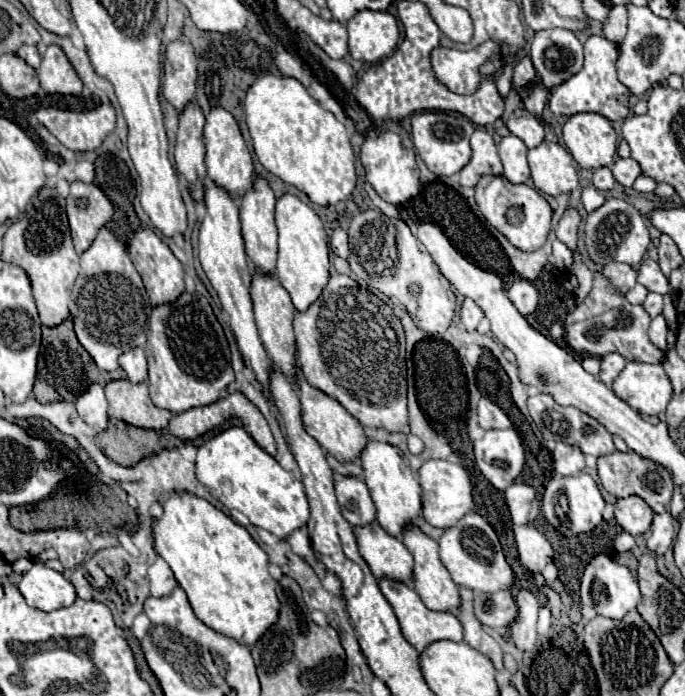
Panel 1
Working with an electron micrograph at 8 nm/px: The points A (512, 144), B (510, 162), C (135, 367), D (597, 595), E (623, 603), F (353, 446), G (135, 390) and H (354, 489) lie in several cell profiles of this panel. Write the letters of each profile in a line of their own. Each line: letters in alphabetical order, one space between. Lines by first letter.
A B
C
D E
F
G
H

